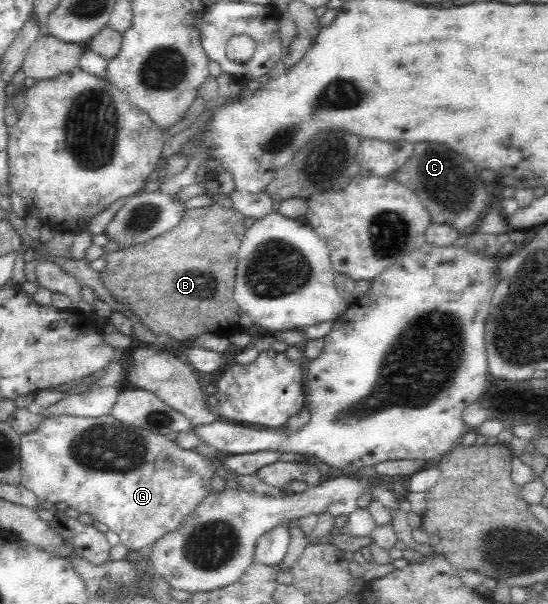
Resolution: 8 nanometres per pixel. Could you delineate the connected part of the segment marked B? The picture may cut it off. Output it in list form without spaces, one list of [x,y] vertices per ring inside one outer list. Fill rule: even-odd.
[[[213,203],[210,206],[204,208],[193,208],[192,210],[186,210],[181,220],[173,226],[173,228],[167,230],[163,234],[149,239],[147,242],[137,243],[136,245],[129,245],[118,249],[114,252],[110,252],[104,256],[105,266],[102,270],[99,270],[99,275],[103,286],[109,291],[115,302],[123,305],[125,309],[138,319],[144,326],[147,327],[155,336],[161,334],[167,335],[169,338],[181,343],[189,342],[189,340],[195,340],[199,336],[205,333],[213,333],[217,336],[229,337],[232,334],[238,332],[245,332],[249,330],[249,326],[255,325],[250,316],[241,310],[241,307],[237,306],[233,302],[233,278],[235,278],[235,266],[237,266],[237,253],[240,249],[240,244],[245,234],[245,231],[256,220],[251,217],[240,214],[235,209],[226,210],[220,207],[217,203]]]

